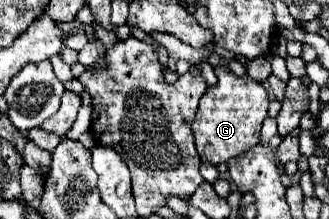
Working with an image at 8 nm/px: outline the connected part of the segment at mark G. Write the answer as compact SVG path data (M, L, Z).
M224 65L216 67L218 85L206 89L200 99L196 119L192 121L192 131L196 139L196 149L202 161L218 165L230 161L234 155L242 155L246 149L260 141L262 121L268 115L268 91L262 83L252 77L236 77Z

